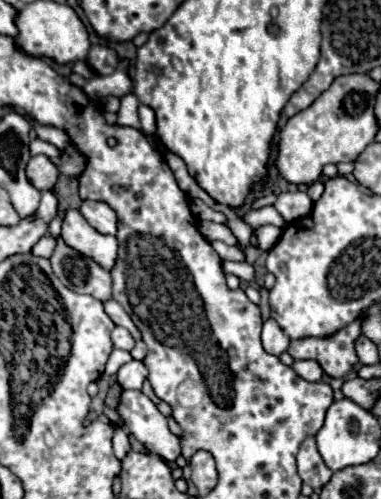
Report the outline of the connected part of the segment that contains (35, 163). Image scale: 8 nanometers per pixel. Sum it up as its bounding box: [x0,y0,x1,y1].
[26,155,58,191]

